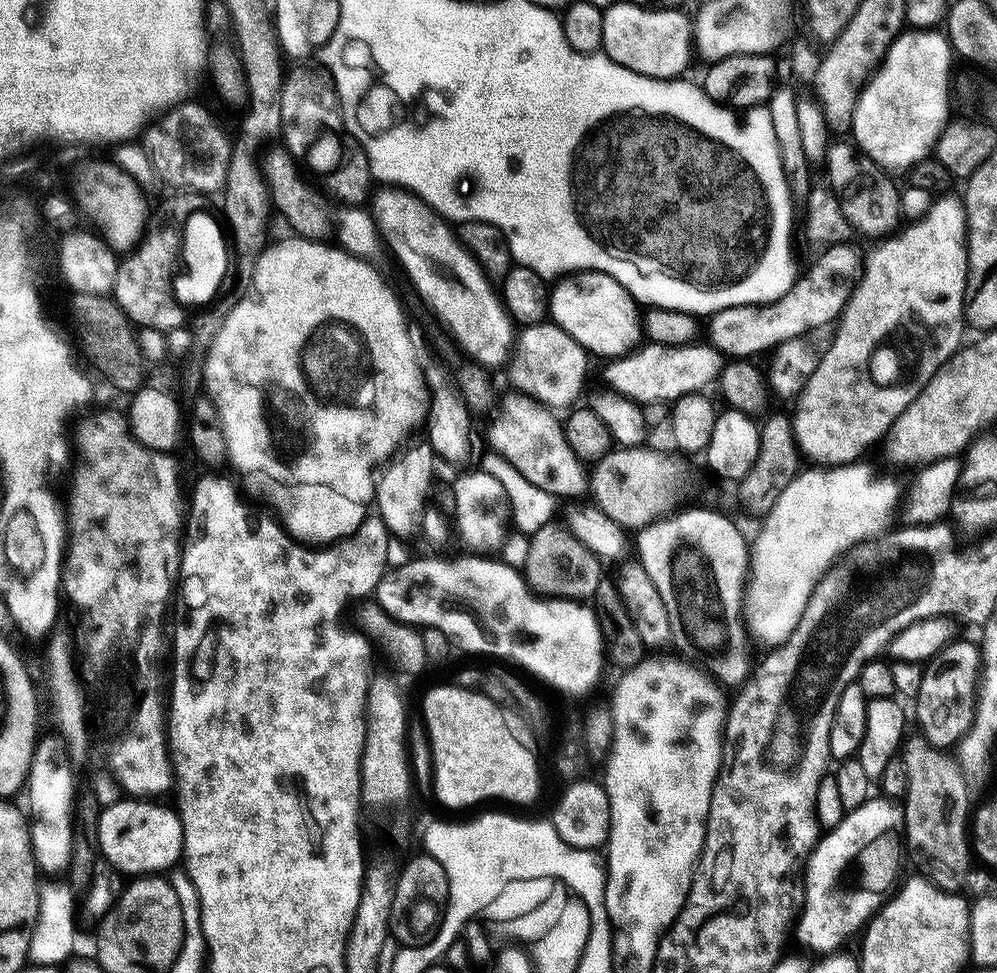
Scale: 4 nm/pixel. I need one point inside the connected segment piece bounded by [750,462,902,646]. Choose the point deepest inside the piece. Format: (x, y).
(826, 510)

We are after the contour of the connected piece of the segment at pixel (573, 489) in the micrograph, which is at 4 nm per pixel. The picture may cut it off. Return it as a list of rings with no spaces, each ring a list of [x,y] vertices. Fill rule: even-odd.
[[[521,395],[519,399],[520,404],[516,400],[504,400],[497,406],[496,417],[488,428],[488,436],[492,439],[491,451],[514,466],[514,470],[518,470],[526,482],[534,482],[534,486],[552,496],[580,496],[583,492],[585,495],[590,488],[585,465],[574,454],[574,450],[570,450],[570,444],[564,437],[564,425],[557,413],[528,396]]]

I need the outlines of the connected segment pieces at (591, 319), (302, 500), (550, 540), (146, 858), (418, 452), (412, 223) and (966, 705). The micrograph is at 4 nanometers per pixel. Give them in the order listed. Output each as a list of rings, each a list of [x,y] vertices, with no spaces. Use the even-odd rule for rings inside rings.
[[[574,272],[559,277],[550,288],[548,311],[551,323],[566,330],[593,357],[624,356],[642,340],[642,312],[637,301],[617,280],[601,272]]]
[[[262,471],[245,473],[242,479],[242,488],[247,495],[254,492],[266,494],[274,504],[278,512],[276,514],[282,517],[289,535],[312,546],[327,546],[337,540],[347,539],[357,532],[368,514],[365,505],[343,497],[330,486],[318,483],[285,485],[283,481],[270,479]]]
[[[553,522],[542,530],[531,533],[528,553],[522,563],[522,575],[533,590],[545,596],[558,596],[565,600],[587,601],[595,597],[602,578],[602,561],[581,542],[567,523]]]
[[[120,798],[116,803],[105,807],[97,819],[99,855],[117,873],[124,875],[125,872],[128,878],[164,874],[175,869],[184,854],[184,835],[179,815],[169,808],[163,808],[160,802],[148,798]]]
[[[407,448],[393,455],[383,465],[384,473],[381,476],[379,473],[374,484],[374,505],[376,504],[377,508],[375,511],[389,533],[396,538],[409,538],[408,536],[416,536],[421,531],[423,512],[430,500],[428,491],[432,488],[432,471],[436,468],[436,460],[430,449]]]
[[[395,186],[381,187],[371,197],[370,211],[387,251],[389,248],[396,255],[417,294],[452,335],[453,342],[468,355],[467,359],[485,370],[503,364],[505,367],[518,340],[517,325],[504,307],[501,293],[492,289],[493,281],[468,253],[453,225],[426,201]]]
[[[953,639],[927,661],[918,694],[914,697],[919,731],[935,748],[945,750],[959,745],[968,735],[976,711],[978,685],[981,683],[981,649],[968,640]]]

